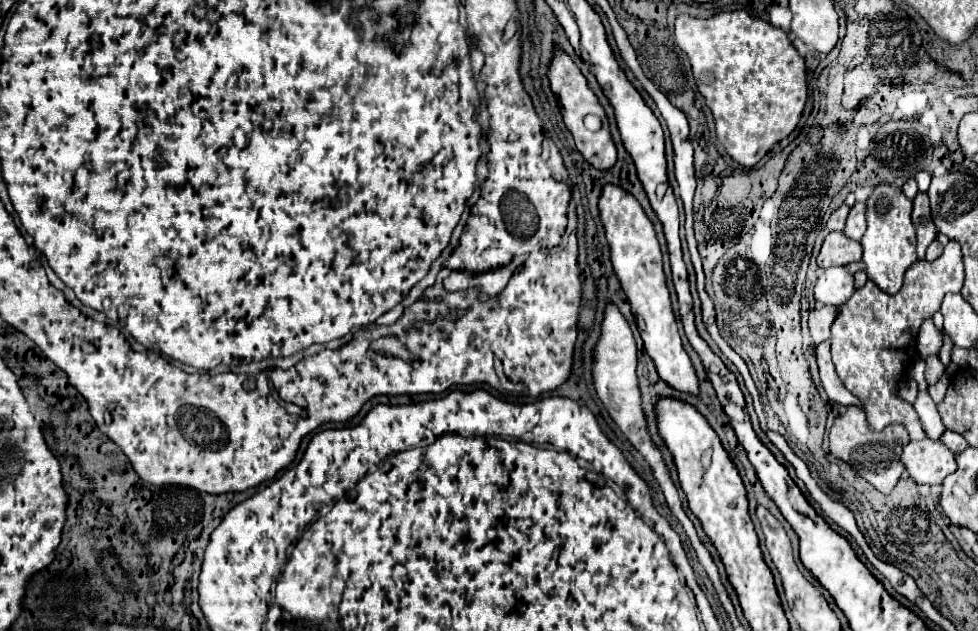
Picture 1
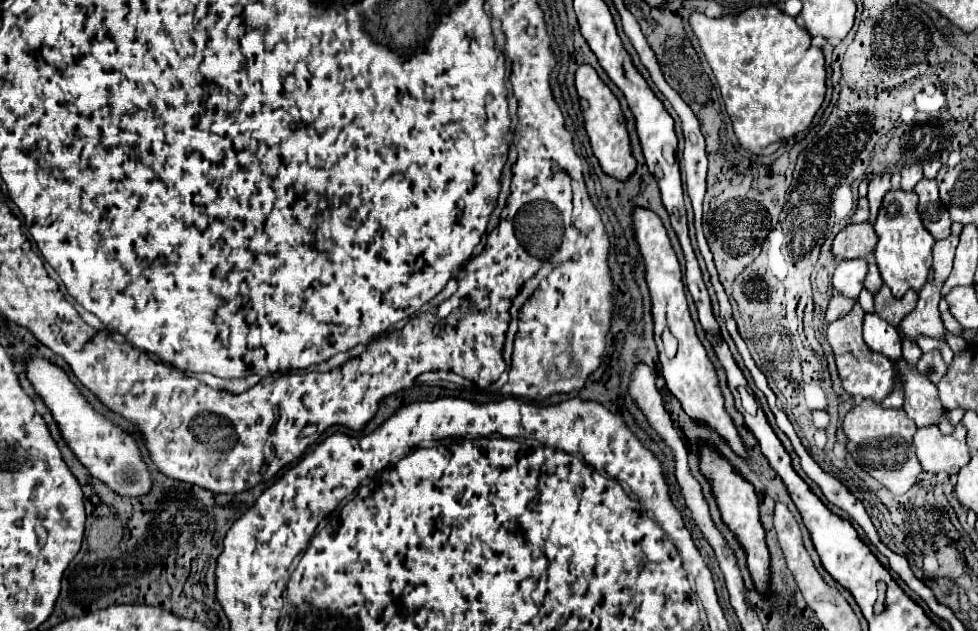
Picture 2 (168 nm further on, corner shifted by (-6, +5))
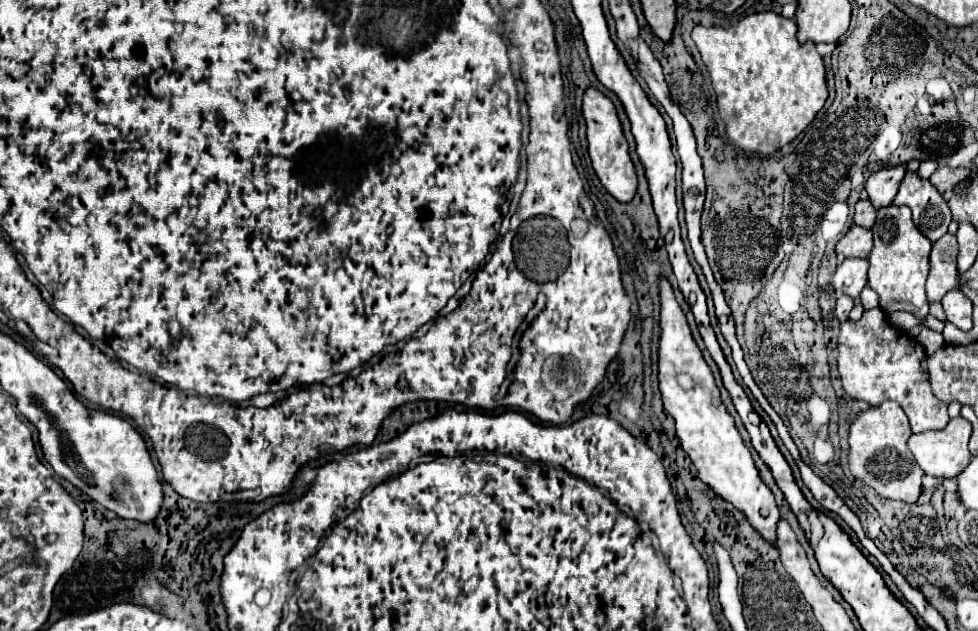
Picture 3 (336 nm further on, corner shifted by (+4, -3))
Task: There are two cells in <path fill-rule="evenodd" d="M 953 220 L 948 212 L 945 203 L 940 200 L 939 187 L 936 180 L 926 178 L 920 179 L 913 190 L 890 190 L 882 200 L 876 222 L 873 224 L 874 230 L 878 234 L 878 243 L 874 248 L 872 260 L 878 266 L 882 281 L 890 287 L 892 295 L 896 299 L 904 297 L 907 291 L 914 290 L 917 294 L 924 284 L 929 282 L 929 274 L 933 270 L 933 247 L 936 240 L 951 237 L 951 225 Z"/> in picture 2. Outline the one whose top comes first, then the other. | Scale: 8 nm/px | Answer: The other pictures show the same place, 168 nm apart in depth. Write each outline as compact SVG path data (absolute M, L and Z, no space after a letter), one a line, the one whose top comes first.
M922 178L913 190L919 197L918 212L924 228L932 234L934 240L951 237L953 220L946 204L940 200L936 180Z
M901 188L890 190L882 200L876 222L873 224L874 230L878 234L878 243L876 243L871 259L878 266L882 281L890 287L892 295L898 300L904 297L907 291L914 290L919 294L924 284L929 282L929 274L933 270L933 247L936 240L922 224L922 218L918 212L918 202L919 197L914 193L914 190L903 190Z

